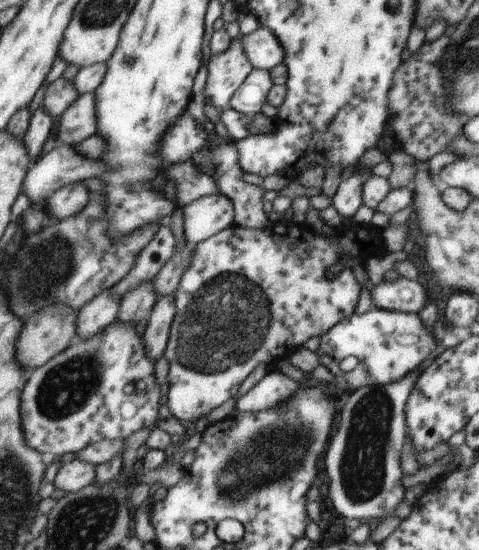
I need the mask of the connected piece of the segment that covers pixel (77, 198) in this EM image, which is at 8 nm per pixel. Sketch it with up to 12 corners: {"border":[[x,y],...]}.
{"border":[[85,184],[65,186],[47,200],[49,216],[65,220],[87,208]]}

